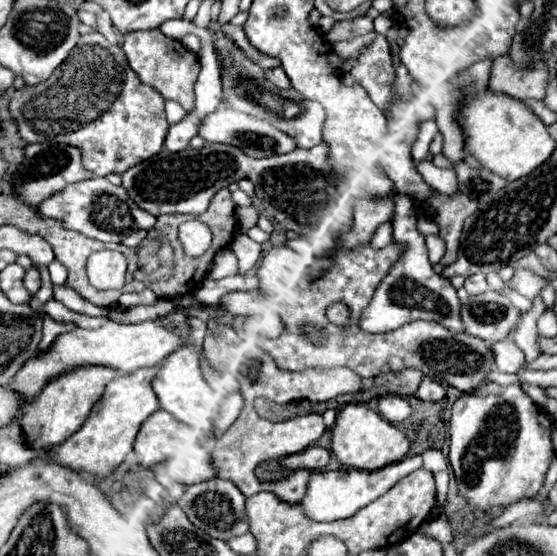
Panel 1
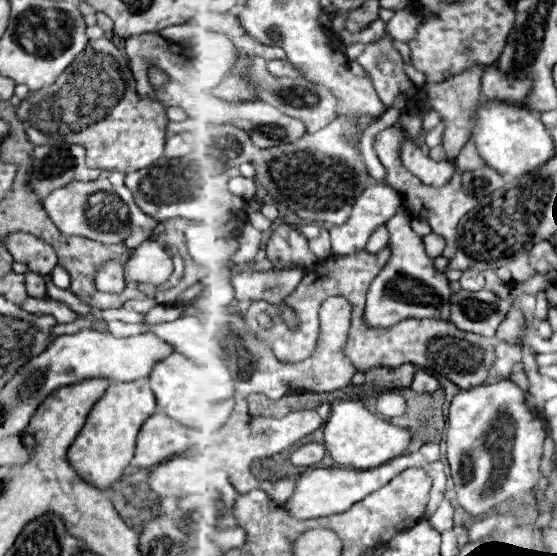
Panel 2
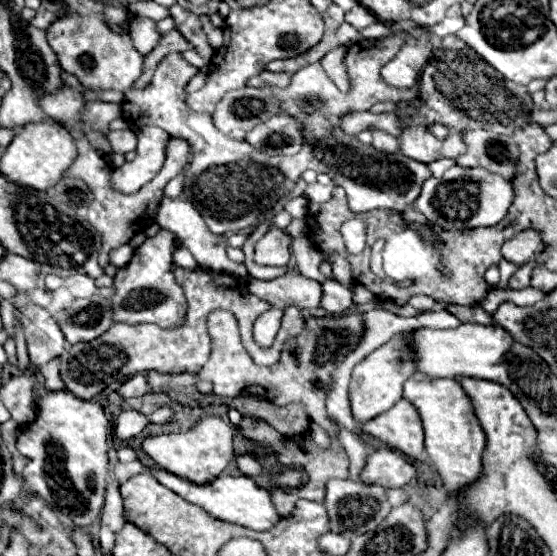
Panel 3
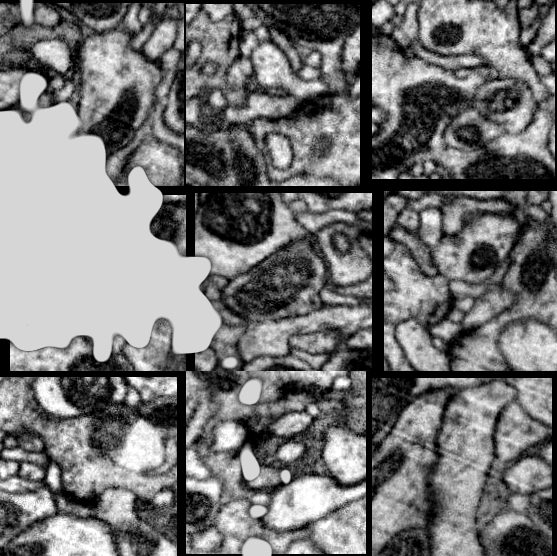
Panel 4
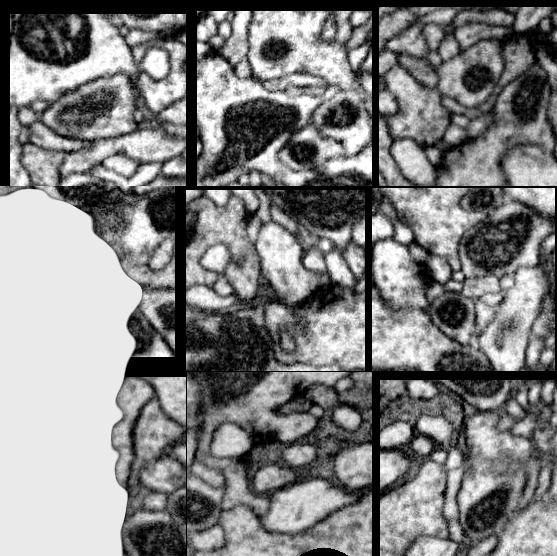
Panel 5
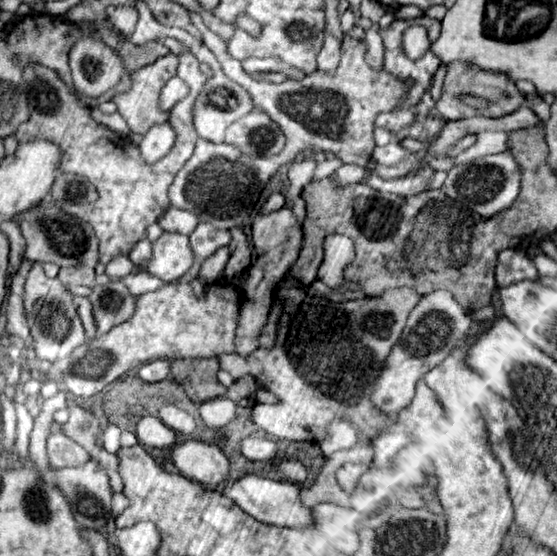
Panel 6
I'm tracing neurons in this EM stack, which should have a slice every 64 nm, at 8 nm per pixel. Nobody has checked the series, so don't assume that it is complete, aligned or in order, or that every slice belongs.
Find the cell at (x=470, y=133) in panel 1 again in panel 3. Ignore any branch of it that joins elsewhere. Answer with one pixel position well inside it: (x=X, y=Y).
(x=40, y=152)

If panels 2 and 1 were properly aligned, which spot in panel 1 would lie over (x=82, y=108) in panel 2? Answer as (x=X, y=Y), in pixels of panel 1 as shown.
(x=79, y=105)

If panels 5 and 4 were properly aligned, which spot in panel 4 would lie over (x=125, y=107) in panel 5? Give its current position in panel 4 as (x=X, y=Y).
(x=310, y=286)

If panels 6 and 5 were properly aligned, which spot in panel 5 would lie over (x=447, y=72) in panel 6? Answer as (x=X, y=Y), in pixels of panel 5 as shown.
(x=125, y=91)

